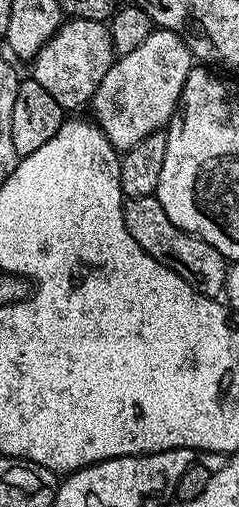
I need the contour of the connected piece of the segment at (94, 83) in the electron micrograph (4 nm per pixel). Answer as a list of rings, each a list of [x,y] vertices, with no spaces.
[[[71,17],[71,22],[66,22],[62,27],[55,29],[51,37],[40,48],[39,52],[32,59],[34,66],[34,74],[32,80],[36,84],[40,84],[40,88],[45,88],[48,96],[52,96],[52,100],[56,100],[56,104],[60,104],[63,111],[74,112],[77,106],[82,106],[91,101],[94,93],[98,90],[100,80],[104,80],[106,73],[110,71],[110,66],[116,61],[114,45],[110,39],[110,27],[106,22],[97,22],[91,18]]]

